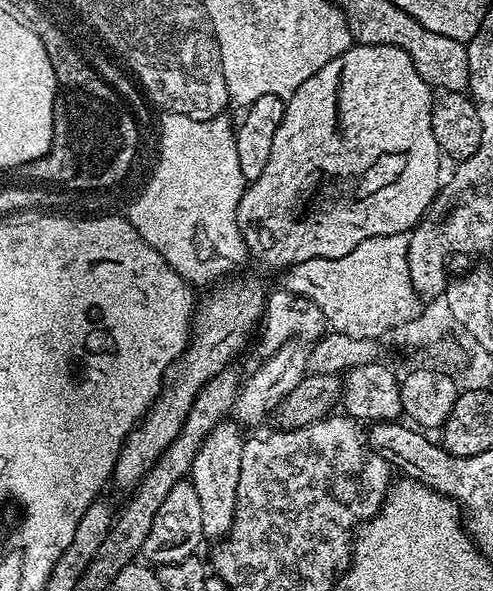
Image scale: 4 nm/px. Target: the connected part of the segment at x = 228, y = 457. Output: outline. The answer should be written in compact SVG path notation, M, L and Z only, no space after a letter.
M223 421L209 429L204 440L200 443L198 453L192 462L190 482L194 485L194 493L198 493L198 502L202 505L202 529L205 536L212 541L227 535L232 528L236 516L236 498L238 497L238 481L242 473L242 453L244 452L245 436L240 436L241 424L235 421Z

